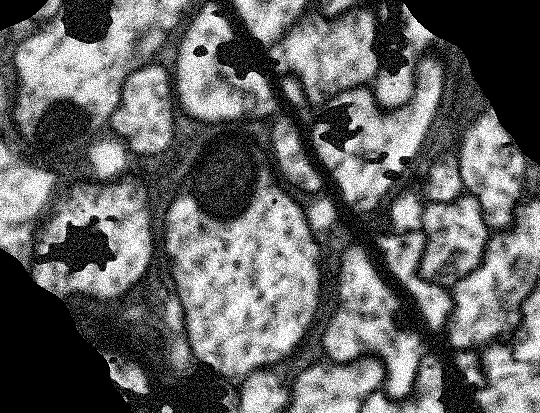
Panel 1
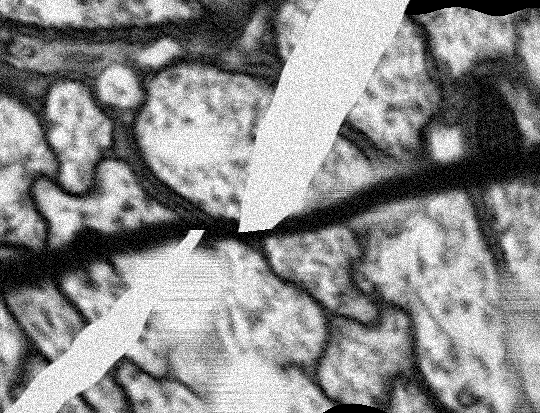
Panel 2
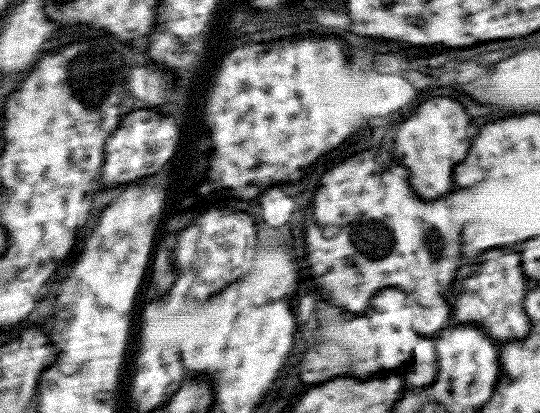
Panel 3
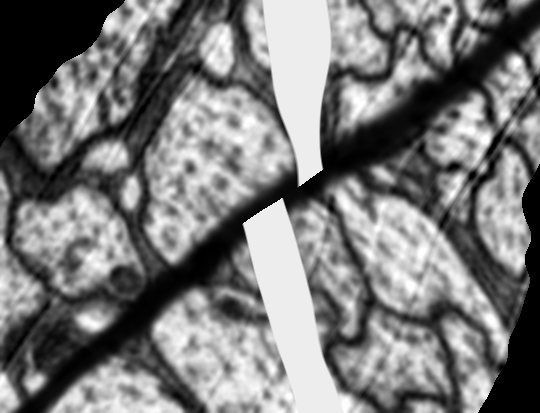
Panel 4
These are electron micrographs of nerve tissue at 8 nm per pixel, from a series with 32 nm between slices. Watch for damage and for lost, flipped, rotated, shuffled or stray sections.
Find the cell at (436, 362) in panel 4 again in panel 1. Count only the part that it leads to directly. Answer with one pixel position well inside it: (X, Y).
(332, 55)

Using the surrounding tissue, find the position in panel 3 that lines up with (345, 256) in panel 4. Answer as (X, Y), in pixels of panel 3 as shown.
(212, 290)

